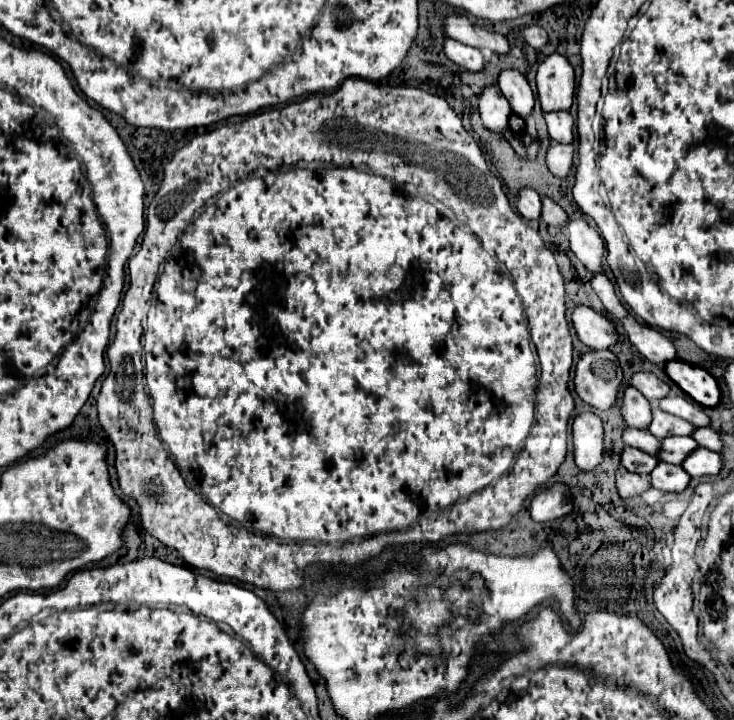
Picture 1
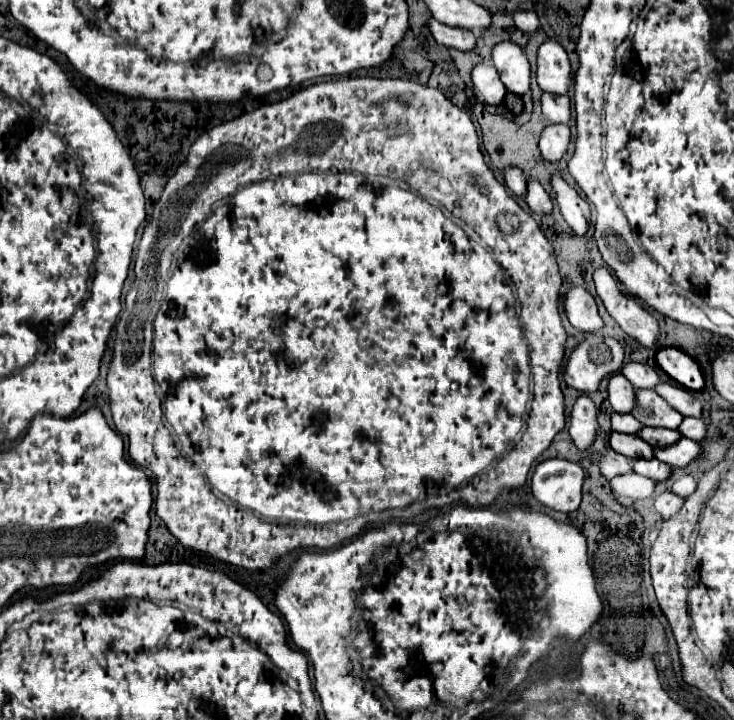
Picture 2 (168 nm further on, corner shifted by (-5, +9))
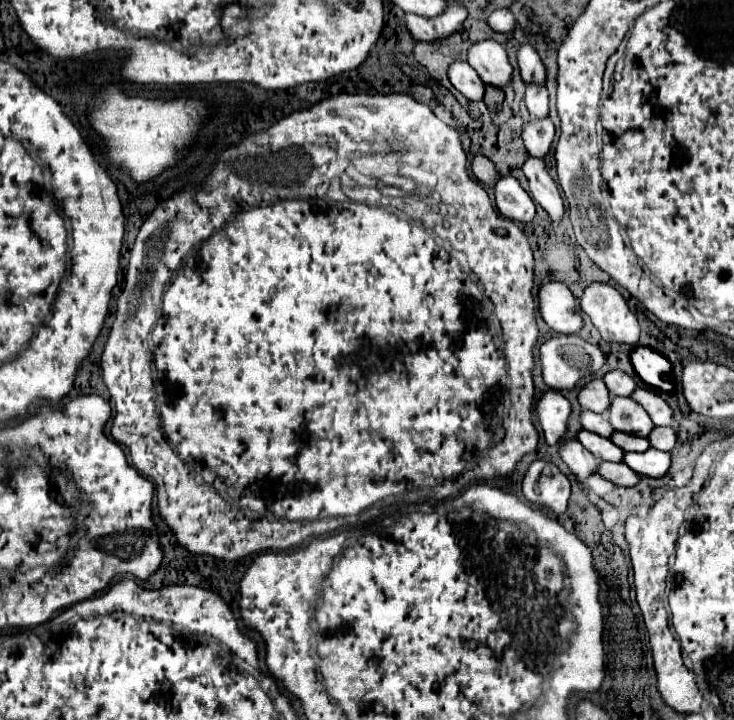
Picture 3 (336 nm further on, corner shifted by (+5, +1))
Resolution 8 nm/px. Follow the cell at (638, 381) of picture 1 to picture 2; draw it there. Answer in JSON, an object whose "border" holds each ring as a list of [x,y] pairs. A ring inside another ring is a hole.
{"border":[[[627,363],[623,365],[621,375],[625,375],[627,381],[637,389],[653,389],[659,383],[657,371],[645,363]]]}

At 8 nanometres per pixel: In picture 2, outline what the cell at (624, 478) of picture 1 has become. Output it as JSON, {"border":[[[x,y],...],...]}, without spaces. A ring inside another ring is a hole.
{"border":[[[607,449],[603,453],[603,457],[599,459],[599,469],[601,469],[601,475],[605,479],[613,479],[615,475],[631,471],[631,461],[627,457],[623,457],[623,455]]]}

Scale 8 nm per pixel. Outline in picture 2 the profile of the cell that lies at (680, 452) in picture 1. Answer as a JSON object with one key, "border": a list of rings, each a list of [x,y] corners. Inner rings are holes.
{"border":[[[641,427],[637,437],[647,441],[651,447],[667,447],[669,443],[679,441],[679,431],[667,431],[667,429],[655,429],[655,427]]]}

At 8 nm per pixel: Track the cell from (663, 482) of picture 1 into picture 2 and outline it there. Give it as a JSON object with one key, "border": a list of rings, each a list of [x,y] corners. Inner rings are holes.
{"border":[[[637,459],[635,465],[633,465],[633,471],[643,475],[643,477],[649,477],[653,481],[665,481],[669,479],[669,473],[671,473],[671,467],[667,467],[665,463],[659,463],[657,459]]]}

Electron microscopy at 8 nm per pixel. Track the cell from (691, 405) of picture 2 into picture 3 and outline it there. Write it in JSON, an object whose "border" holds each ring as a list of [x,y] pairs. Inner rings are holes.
{"border":[[[637,389],[631,397],[645,407],[645,411],[649,413],[649,417],[655,425],[671,425],[673,423],[671,407],[657,393],[653,393],[649,389]]]}

